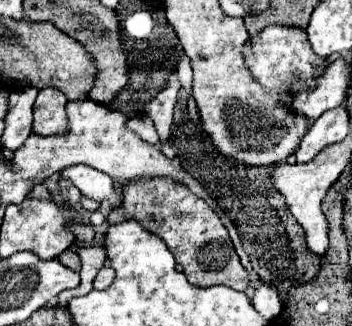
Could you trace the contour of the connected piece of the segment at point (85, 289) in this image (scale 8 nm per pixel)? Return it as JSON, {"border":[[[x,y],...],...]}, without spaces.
{"border":[[[83,247],[83,249],[77,249],[79,257],[81,257],[81,283],[77,289],[71,289],[71,291],[62,291],[59,295],[59,303],[57,307],[67,307],[69,301],[73,297],[80,297],[86,295],[93,289],[93,279],[95,275],[99,273],[99,269],[103,267],[103,261],[105,261],[105,249],[103,247]]]}

